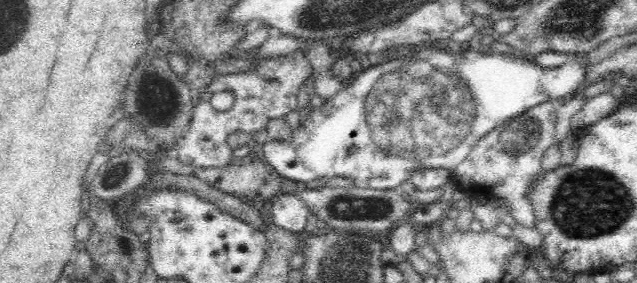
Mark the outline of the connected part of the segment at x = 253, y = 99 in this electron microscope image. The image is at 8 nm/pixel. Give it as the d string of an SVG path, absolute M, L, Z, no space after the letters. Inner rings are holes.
M303 47L293 49L289 54L283 56L264 56L260 54L261 49L255 48L247 50L244 54L251 63L251 68L245 72L231 72L231 74L216 75L213 80L199 87L195 95L195 106L193 120L191 120L190 129L186 132L186 136L181 140L181 145L176 151L176 156L186 165L192 167L219 168L227 166L231 160L235 158L234 148L227 144L227 136L235 134L235 132L261 132L267 128L267 124L275 118L285 118L289 112L297 111L297 91L301 90L301 86L311 78L313 68L304 56ZM229 91L234 96L234 104L228 110L215 110L211 106L211 96L217 92Z

